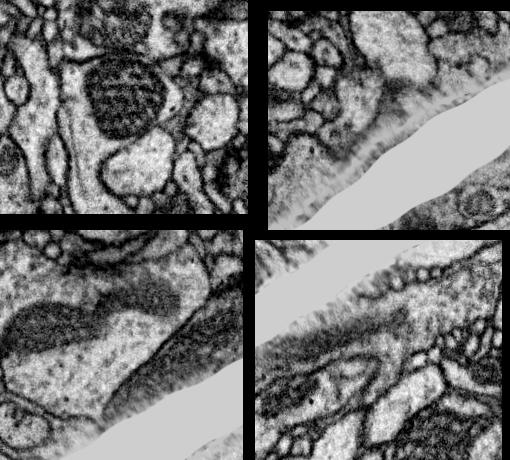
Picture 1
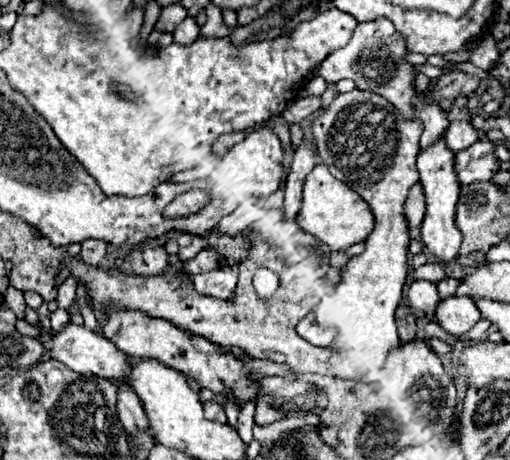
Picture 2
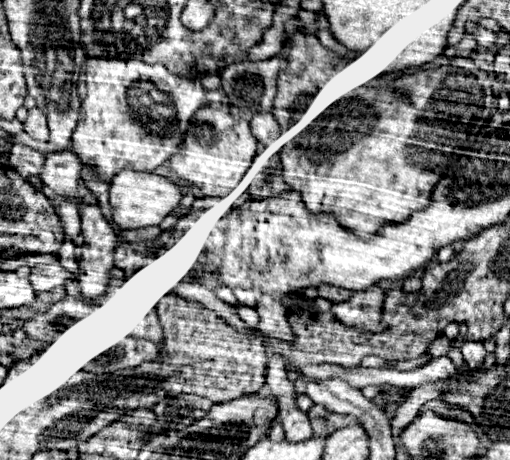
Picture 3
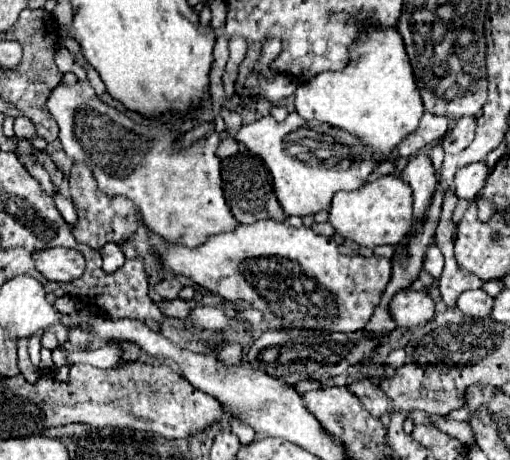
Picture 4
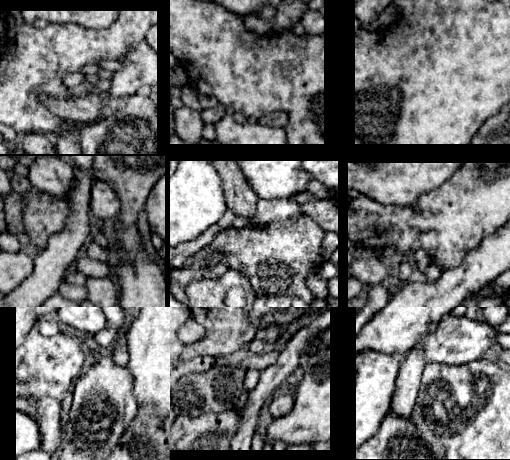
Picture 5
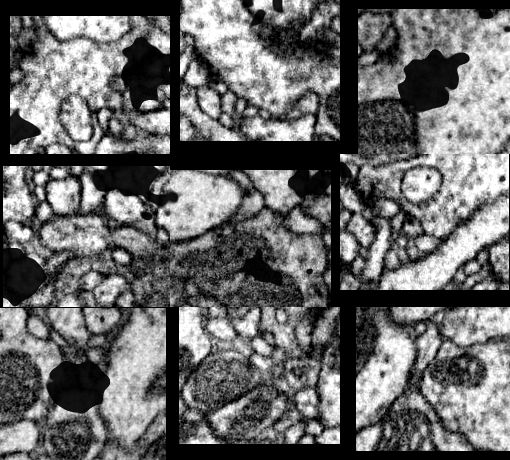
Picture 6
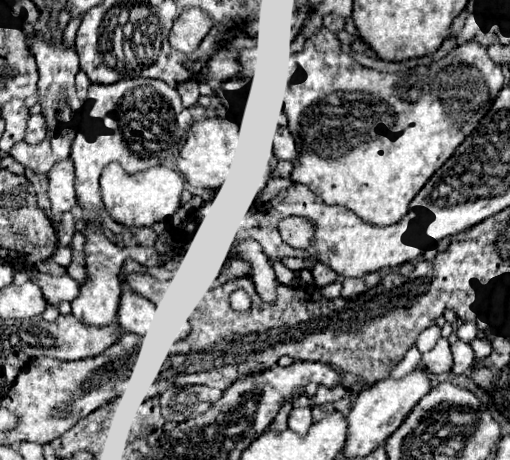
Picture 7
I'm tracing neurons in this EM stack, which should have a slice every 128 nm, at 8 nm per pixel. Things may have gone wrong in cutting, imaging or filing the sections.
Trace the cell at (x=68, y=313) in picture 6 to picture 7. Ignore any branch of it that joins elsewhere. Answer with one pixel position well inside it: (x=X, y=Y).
(x=16, y=302)

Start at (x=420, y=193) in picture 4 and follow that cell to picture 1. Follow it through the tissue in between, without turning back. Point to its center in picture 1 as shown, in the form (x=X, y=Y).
(x=359, y=93)

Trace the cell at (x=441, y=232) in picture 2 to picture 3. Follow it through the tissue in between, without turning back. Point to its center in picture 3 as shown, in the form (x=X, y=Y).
(x=43, y=12)

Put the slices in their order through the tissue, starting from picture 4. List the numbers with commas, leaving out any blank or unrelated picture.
4, 3, 7, 1, 2, 5, 6

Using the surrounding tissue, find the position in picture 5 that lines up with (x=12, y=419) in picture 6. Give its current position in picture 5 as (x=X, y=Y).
(x=33, y=418)

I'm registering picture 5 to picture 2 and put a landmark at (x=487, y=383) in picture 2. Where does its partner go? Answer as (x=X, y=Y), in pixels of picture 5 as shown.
(x=43, y=376)

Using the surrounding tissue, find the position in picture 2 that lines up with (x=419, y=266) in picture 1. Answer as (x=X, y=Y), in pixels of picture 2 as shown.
(x=92, y=241)

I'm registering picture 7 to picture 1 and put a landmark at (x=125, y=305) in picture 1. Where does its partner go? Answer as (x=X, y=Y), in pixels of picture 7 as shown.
(x=426, y=93)

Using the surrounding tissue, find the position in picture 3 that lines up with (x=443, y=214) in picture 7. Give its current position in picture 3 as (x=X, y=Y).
(x=446, y=226)

